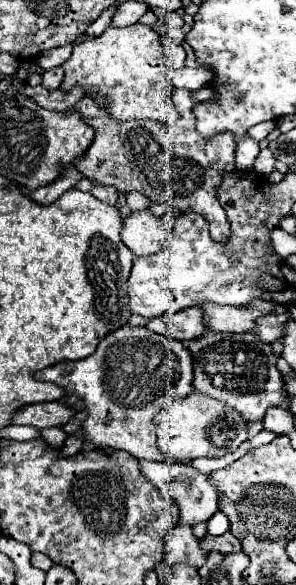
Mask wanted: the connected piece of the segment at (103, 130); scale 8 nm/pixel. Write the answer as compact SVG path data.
M174 89L172 99L180 111L176 125L166 127L154 121L112 121L104 109L96 105L94 99L82 97L72 111L78 111L82 121L94 129L94 141L84 157L78 159L78 171L94 179L98 185L110 185L118 193L128 195L140 191L154 203L172 203L172 209L188 213L200 213L210 223L210 235L214 241L222 243L230 235L230 223L216 197L222 173L234 171L234 137L216 135L204 139L196 131L196 119L192 107L196 101L190 91Z

